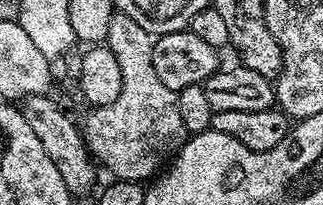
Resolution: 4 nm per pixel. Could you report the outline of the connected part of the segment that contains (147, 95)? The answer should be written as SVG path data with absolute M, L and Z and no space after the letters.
M131 47L125 48L119 55L123 80L117 101L113 101L113 105L88 110L87 124L84 122L81 127L88 151L100 164L103 162L119 181L150 180L178 152L189 135L177 109L176 92L165 89L157 78L151 50L143 49L139 60L131 59L134 55Z

